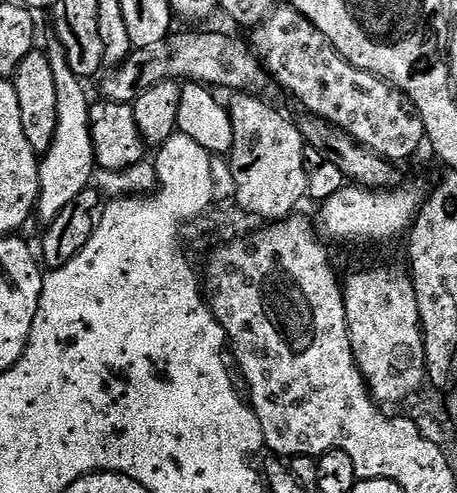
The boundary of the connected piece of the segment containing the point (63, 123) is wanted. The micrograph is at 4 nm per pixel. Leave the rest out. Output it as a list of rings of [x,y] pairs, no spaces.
[[[49,39],[44,51],[50,58],[53,68],[54,84],[58,97],[58,128],[55,131],[54,142],[48,152],[43,155],[40,163],[39,186],[40,194],[37,200],[36,216],[44,224],[52,223],[75,198],[91,185],[91,178],[96,171],[96,151],[93,148],[92,131],[89,128],[89,110],[91,99],[88,100],[85,84],[81,77],[74,74],[66,56],[65,47],[60,40]]]

